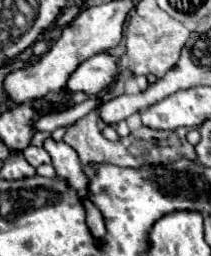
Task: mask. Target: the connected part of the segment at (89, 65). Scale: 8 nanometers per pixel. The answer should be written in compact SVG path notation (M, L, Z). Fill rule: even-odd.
M111 54L91 56L89 60L85 60L85 64L79 64L75 72L69 76L67 90L95 96L113 82L115 70L117 70L117 64Z

